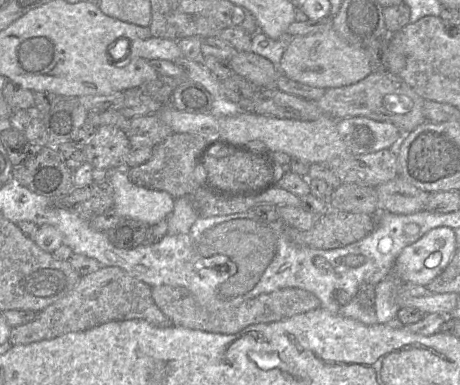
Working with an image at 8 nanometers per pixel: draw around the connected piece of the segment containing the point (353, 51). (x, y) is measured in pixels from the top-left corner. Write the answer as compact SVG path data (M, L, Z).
M333 28L312 35L293 36L283 53L279 70L294 81L323 89L355 84L372 72L366 49L348 44Z

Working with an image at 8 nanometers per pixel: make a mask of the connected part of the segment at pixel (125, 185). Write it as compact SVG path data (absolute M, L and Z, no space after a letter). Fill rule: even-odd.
M128 169L108 171L114 192L114 205L111 209L122 218L130 218L152 226L167 218L173 211L175 198L164 191L149 190L134 184Z

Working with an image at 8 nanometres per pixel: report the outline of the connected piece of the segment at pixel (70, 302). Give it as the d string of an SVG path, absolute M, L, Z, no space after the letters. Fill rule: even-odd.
M103 267L82 276L72 290L40 311L34 321L11 328L8 342L12 346L27 345L72 332L82 332L107 322L133 319L145 320L159 328L173 326L155 304L151 286L120 268Z

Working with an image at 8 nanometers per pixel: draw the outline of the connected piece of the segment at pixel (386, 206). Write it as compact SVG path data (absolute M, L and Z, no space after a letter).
M401 176L376 187L379 211L412 214L425 208L430 193L413 186Z

